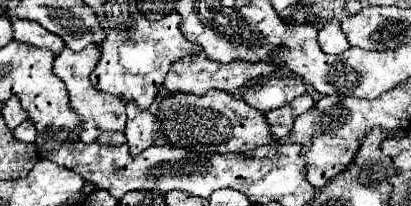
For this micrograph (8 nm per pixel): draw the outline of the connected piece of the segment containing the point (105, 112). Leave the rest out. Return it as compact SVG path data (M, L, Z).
M86 46L82 52L74 52L70 48L64 48L62 54L54 60L54 74L66 84L70 106L82 120L82 132L80 132L78 140L84 142L84 144L94 142L106 130L122 132L124 124L126 124L126 106L124 106L124 102L120 102L118 96L110 96L110 94L104 94L100 90L94 90L92 84L90 84L88 76L96 68L98 60L100 60L98 46Z

